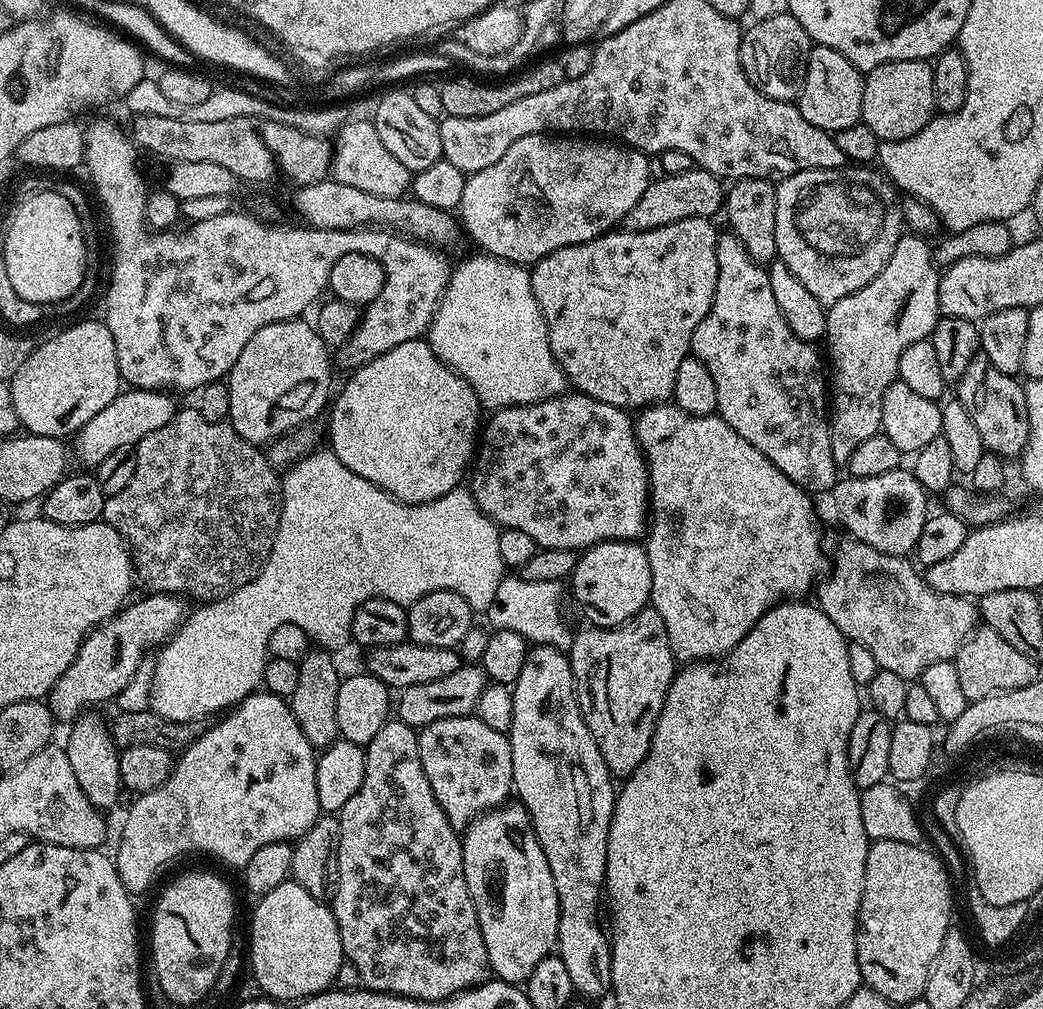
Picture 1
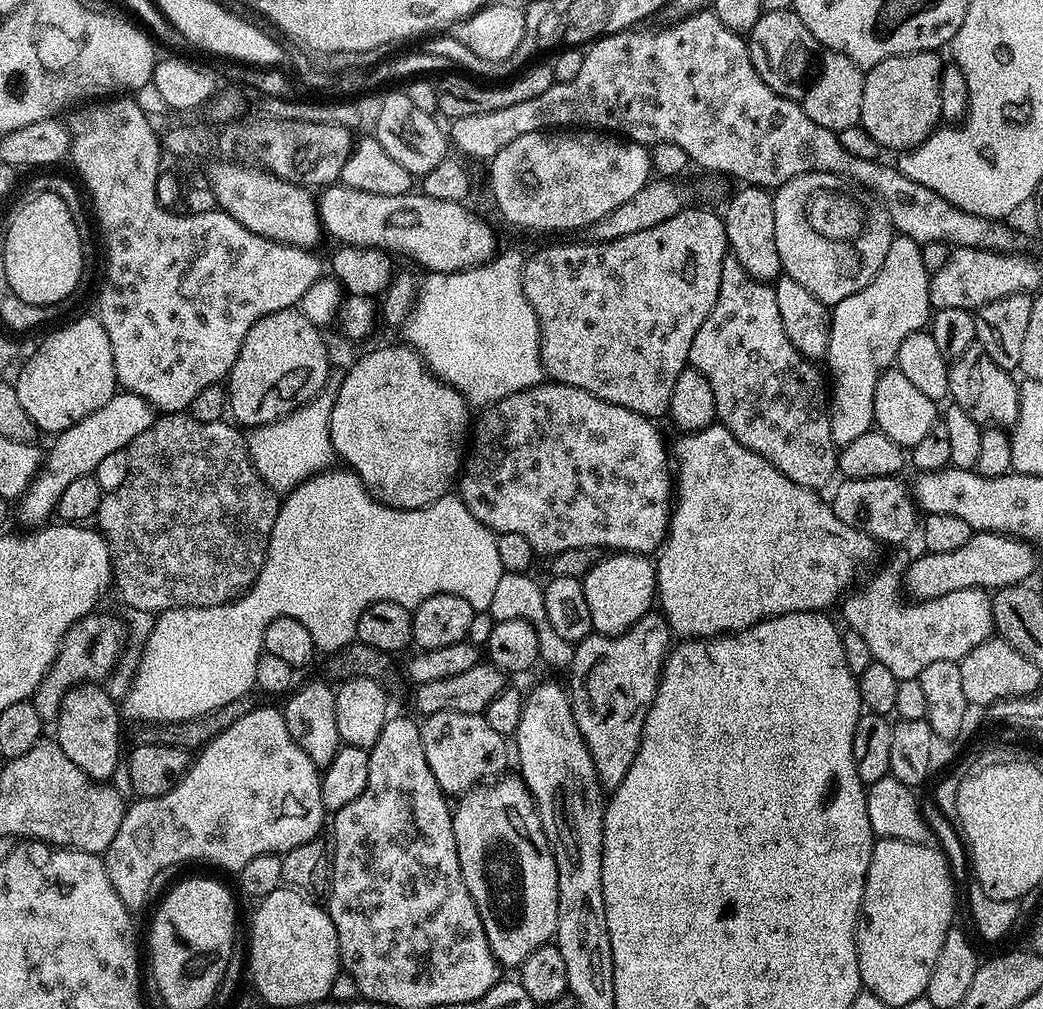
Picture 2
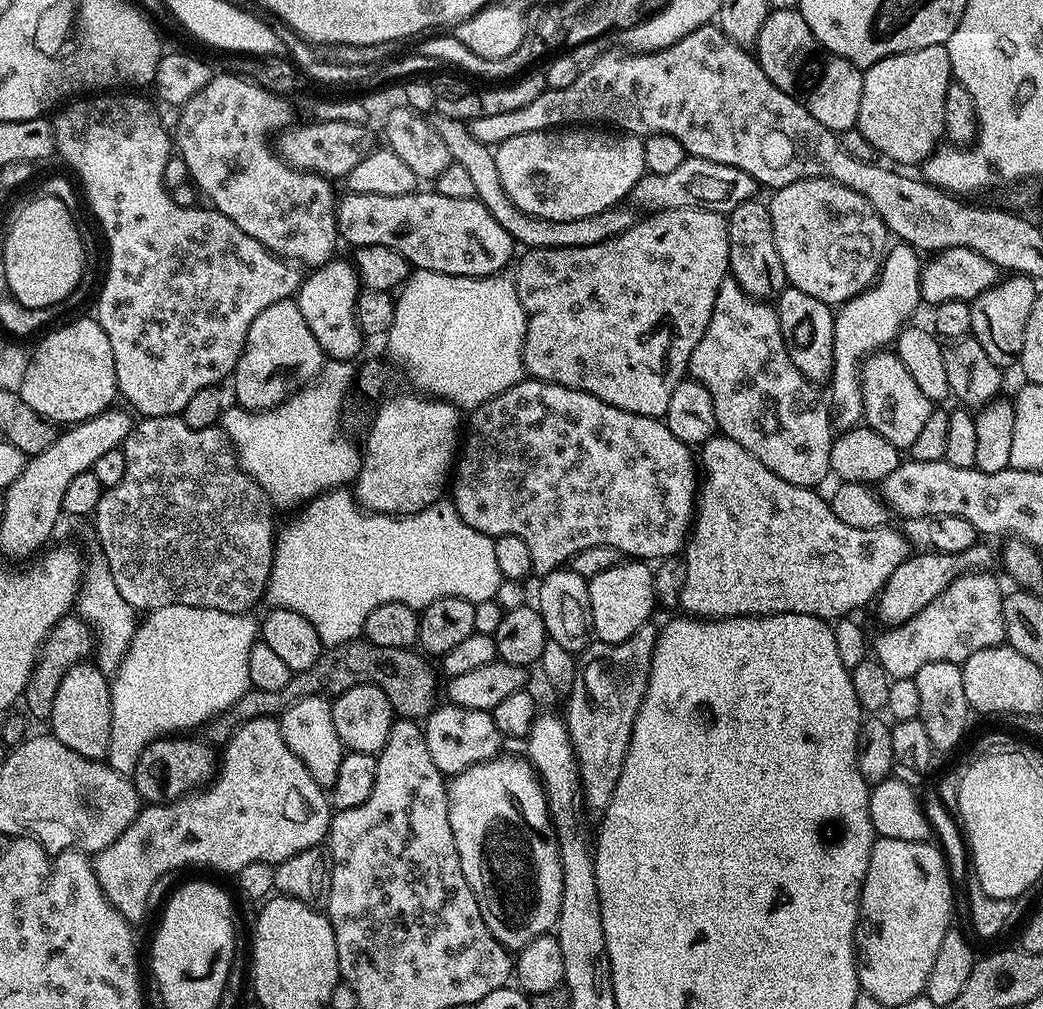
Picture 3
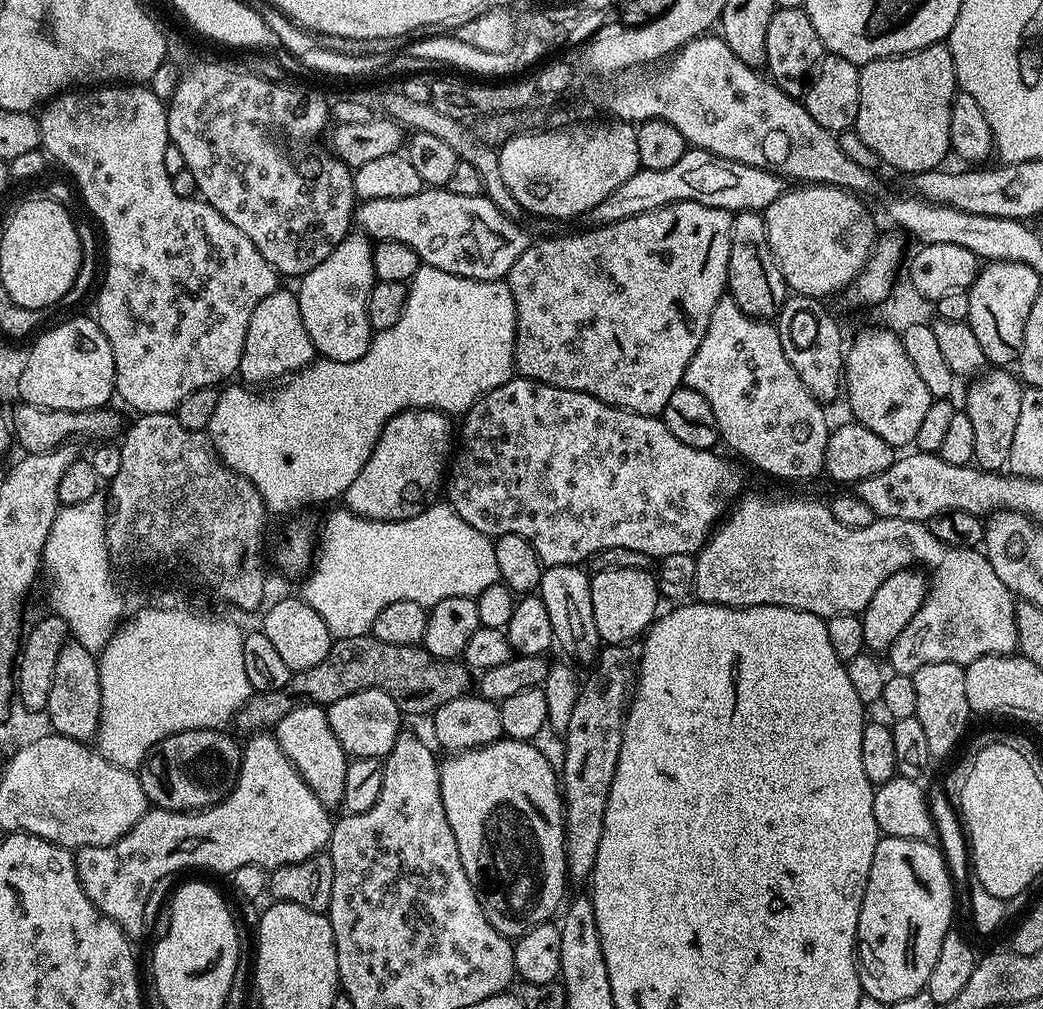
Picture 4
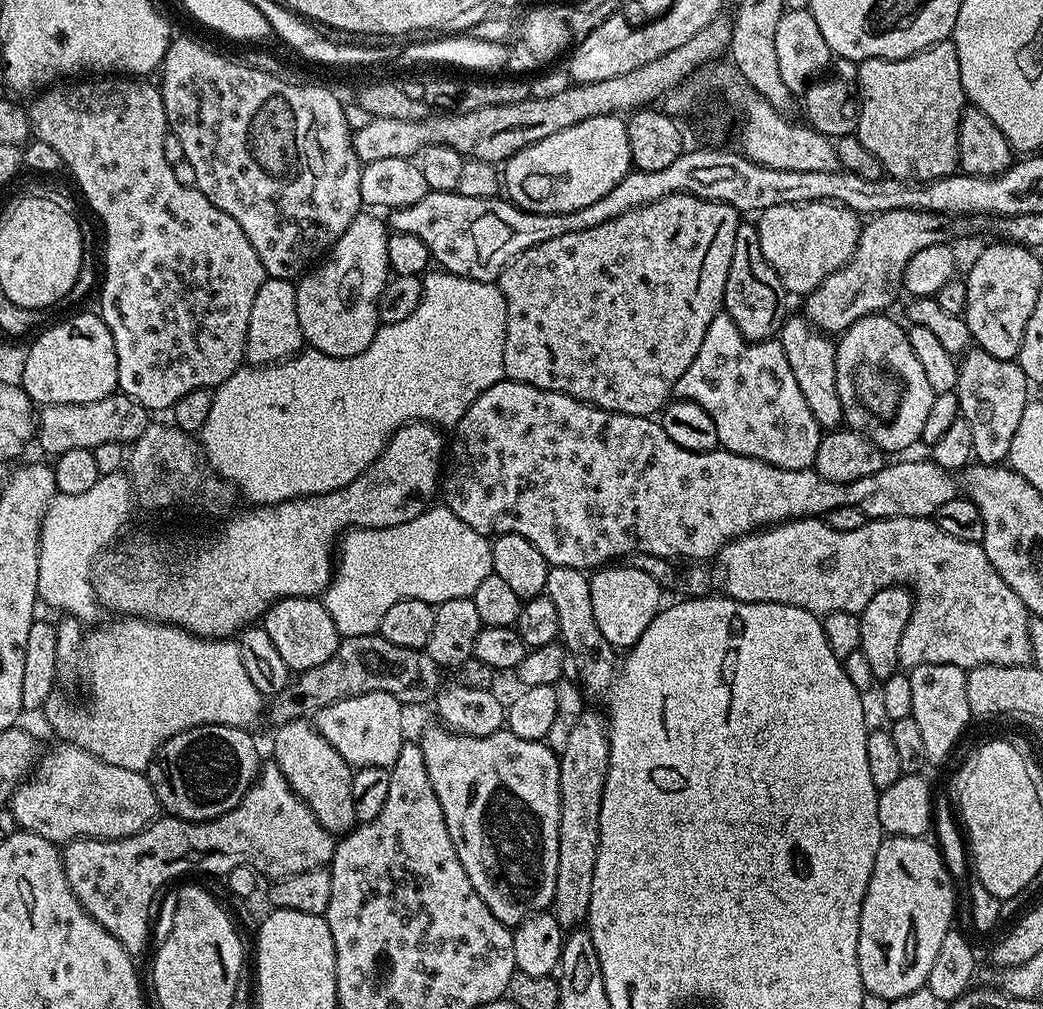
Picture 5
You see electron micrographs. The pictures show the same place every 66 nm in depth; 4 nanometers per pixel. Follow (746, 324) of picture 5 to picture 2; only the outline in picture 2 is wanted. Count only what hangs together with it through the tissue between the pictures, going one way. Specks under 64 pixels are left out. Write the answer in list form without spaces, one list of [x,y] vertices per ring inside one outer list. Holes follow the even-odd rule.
[[[740,186],[728,200],[722,211],[724,229],[728,239],[730,254],[742,262],[746,274],[755,280],[772,282],[781,275],[778,246],[774,242],[774,202],[773,193],[767,188]]]

